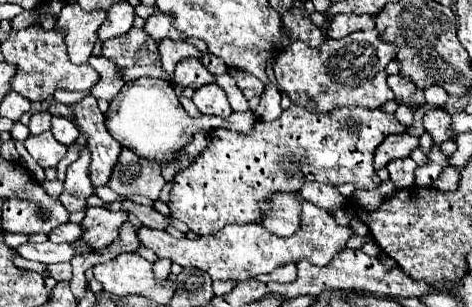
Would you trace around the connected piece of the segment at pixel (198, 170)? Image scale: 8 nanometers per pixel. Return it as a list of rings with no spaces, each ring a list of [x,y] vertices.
[[[291,105],[275,121],[255,123],[255,131],[249,135],[239,135],[229,129],[209,131],[209,147],[191,163],[187,169],[181,169],[175,175],[175,183],[169,197],[171,217],[187,223],[197,235],[207,235],[219,231],[223,225],[231,223],[257,223],[259,207],[257,201],[273,195],[275,191],[299,191],[307,181],[321,181],[329,185],[353,183],[355,189],[373,191],[381,185],[381,179],[373,169],[373,153],[379,143],[391,133],[409,131],[393,113],[383,109],[365,109],[365,107],[335,107],[327,113],[309,111],[303,105]]]

